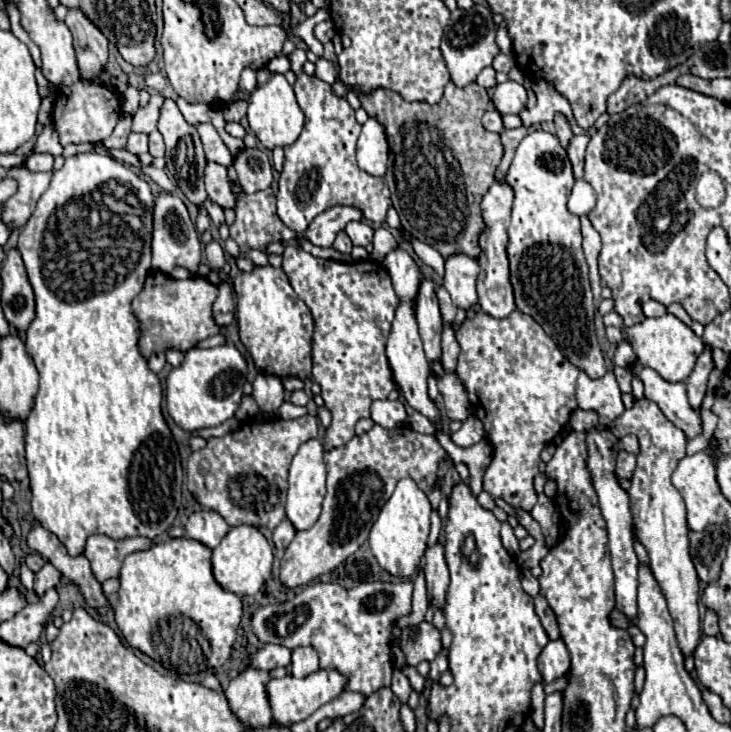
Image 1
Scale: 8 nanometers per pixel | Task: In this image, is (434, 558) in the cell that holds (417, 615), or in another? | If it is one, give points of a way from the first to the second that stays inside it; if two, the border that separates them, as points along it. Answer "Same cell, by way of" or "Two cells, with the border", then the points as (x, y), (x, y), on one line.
Two cells, with the border (422, 564), (425, 565), (424, 570), (429, 605)

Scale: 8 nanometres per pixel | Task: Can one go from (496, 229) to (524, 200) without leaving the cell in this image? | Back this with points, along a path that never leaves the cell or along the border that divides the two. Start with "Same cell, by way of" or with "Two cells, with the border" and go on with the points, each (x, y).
Two cells, with the border (505, 178), (506, 182), (510, 184), (515, 192), (511, 209), (511, 224), (508, 228), (507, 245), (511, 282)

